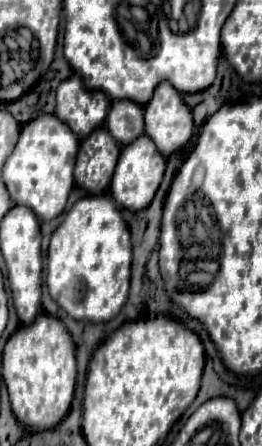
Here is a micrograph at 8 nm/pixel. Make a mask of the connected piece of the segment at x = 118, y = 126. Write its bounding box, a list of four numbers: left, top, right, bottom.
[106,100,144,146]

